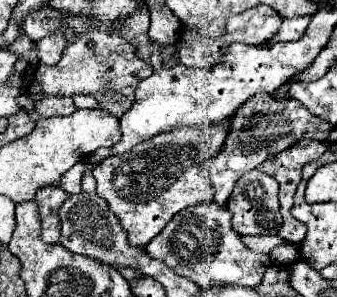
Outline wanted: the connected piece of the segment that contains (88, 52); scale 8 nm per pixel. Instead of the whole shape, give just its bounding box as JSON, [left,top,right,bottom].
[27,31,153,115]

